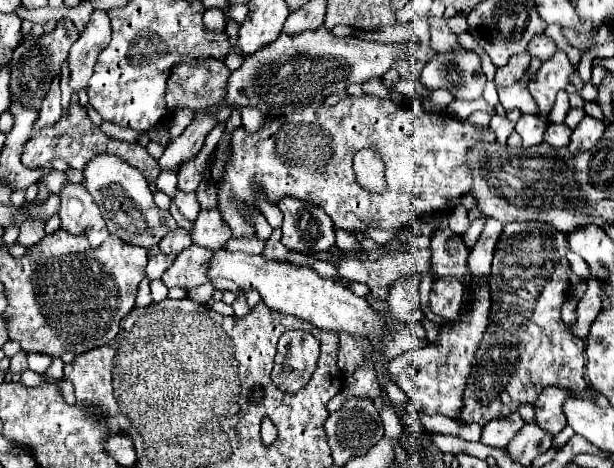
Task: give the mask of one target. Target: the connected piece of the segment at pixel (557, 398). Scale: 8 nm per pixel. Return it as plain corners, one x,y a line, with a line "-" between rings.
546,388
534,402
534,422
538,426
546,428
546,432
550,432
552,436
556,436
566,426
566,416
562,412
562,404
572,394
590,398
596,394
596,390
586,388
582,392
572,392
572,390
562,390
562,388

